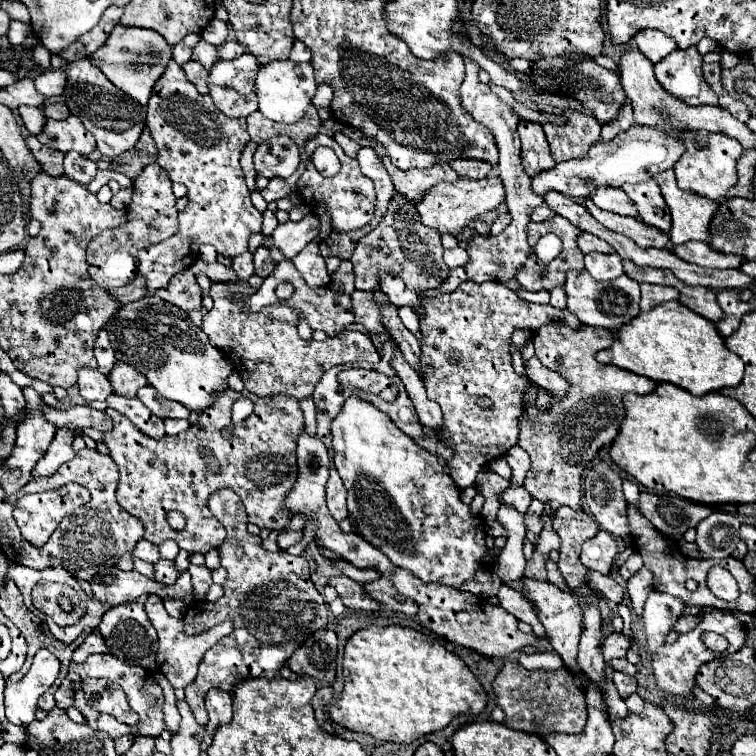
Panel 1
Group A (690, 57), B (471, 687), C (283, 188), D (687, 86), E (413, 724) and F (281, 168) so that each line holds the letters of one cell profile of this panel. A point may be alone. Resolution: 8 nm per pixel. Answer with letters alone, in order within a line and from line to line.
A D
B E
C
F

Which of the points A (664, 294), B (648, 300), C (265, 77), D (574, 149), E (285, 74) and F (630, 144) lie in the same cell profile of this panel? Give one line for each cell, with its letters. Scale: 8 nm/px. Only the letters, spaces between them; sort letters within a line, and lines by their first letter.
A B
C E
D
F

